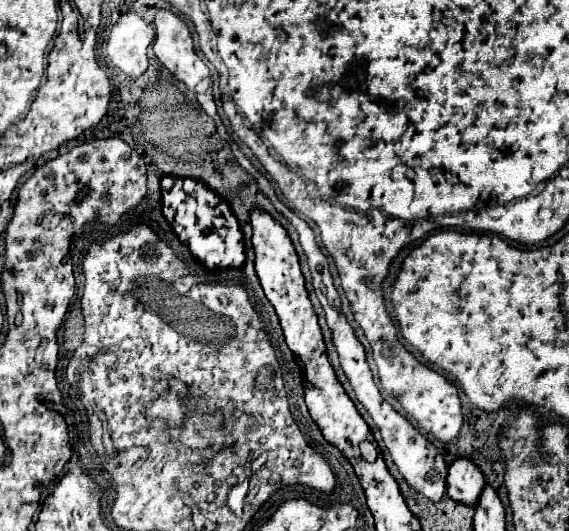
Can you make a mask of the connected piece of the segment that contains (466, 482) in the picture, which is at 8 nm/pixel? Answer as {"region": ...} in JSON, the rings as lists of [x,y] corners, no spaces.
{"region":[[[458,457],[448,467],[446,483],[446,495],[450,495],[454,501],[474,507],[480,491],[484,489],[484,475],[468,457]]]}

